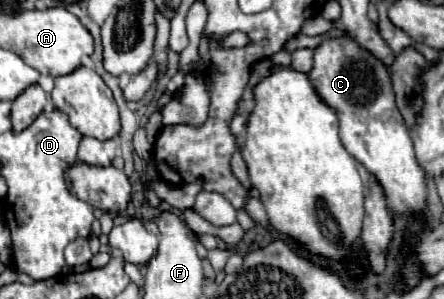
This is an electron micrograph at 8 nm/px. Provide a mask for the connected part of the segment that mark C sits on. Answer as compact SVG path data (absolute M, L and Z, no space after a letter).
M347 35L323 39L313 51L315 57L309 81L321 99L337 111L339 137L345 149L377 177L393 213L423 211L427 179L415 159L409 129L395 107L395 93L387 65Z

